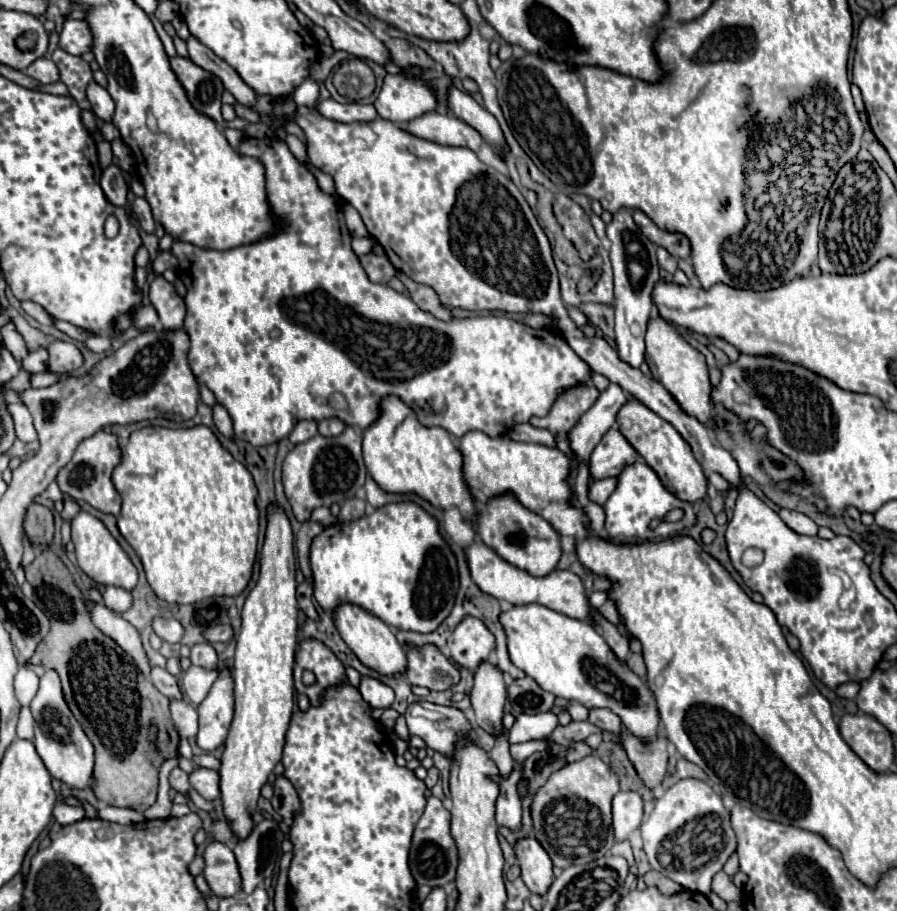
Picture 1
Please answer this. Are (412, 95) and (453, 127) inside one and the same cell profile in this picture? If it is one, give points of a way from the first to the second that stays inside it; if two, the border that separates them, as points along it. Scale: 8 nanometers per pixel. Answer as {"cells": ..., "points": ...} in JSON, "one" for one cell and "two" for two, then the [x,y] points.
{"cells":"two","points":[[404,125],[407,122],[413,120],[413,118],[418,118],[419,116],[426,114],[427,112],[435,111]]}

